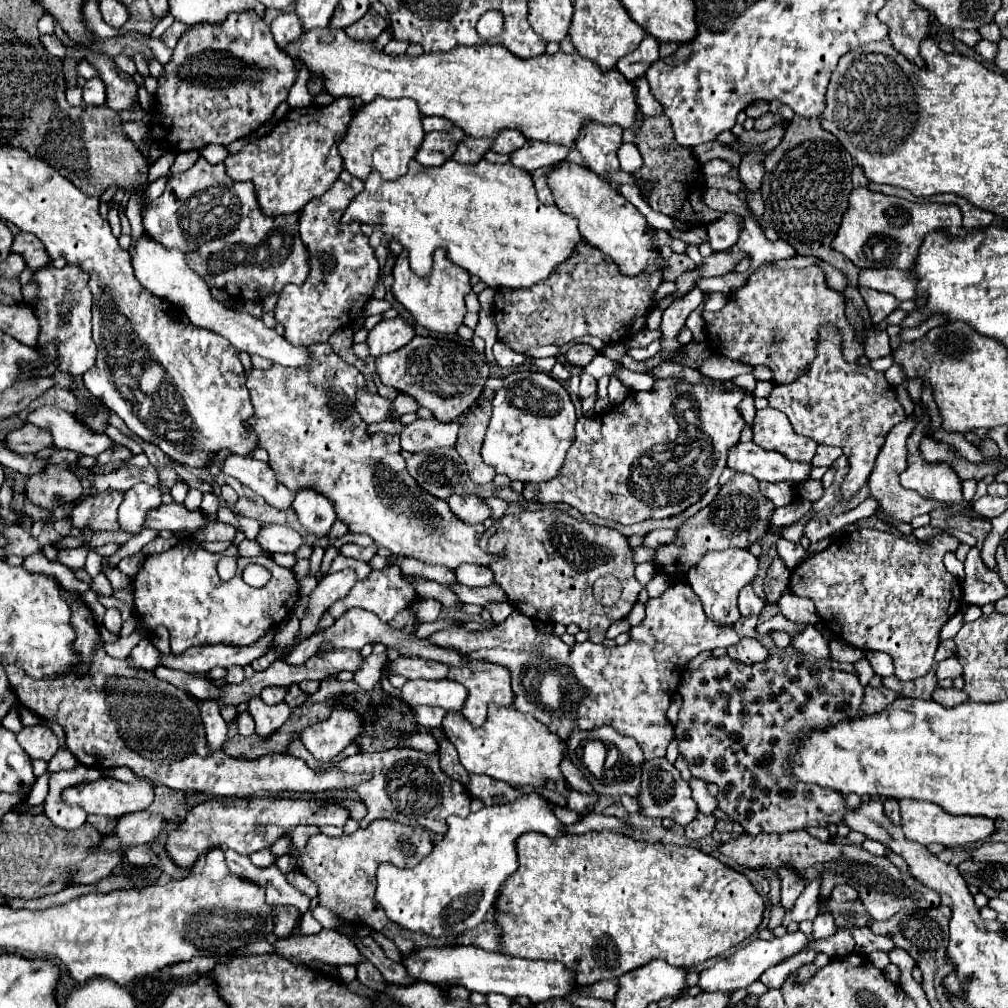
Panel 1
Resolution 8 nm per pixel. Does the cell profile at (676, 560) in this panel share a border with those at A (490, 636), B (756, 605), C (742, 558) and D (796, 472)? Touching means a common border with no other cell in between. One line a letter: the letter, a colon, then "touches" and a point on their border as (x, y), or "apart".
A: touches (678, 582)
B: apart
C: touches (709, 551)
D: touches (750, 475)

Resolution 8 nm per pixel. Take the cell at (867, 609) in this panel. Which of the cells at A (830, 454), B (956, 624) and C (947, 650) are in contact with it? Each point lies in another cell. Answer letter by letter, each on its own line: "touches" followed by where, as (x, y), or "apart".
A: apart
B: touches (946, 622)
C: touches (936, 650)

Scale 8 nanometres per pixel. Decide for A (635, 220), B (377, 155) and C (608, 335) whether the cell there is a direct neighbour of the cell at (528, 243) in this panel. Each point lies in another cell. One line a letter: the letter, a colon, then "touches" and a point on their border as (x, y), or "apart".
A: touches (571, 216)
B: touches (388, 179)
C: touches (544, 278)

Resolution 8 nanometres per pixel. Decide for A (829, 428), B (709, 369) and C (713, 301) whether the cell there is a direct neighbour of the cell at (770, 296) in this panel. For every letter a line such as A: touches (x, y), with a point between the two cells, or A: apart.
A: touches (816, 353)
B: touches (731, 359)
C: touches (719, 309)

